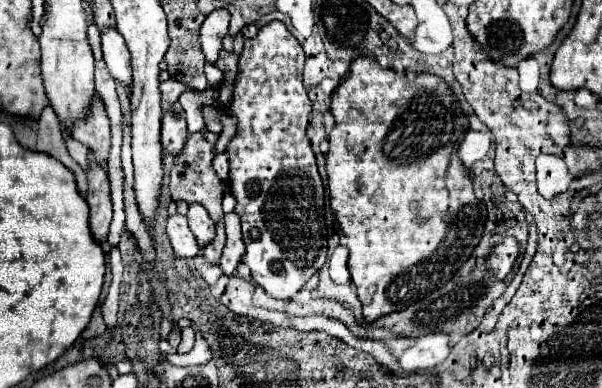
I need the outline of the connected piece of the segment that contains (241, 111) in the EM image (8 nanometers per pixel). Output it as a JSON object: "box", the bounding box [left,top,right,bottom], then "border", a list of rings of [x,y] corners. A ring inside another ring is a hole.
{"box":[226,21,328,301],"border":[[[270,21],[260,27],[256,37],[246,39],[232,99],[226,103],[226,111],[238,119],[238,135],[228,143],[226,157],[230,163],[230,191],[236,197],[234,213],[242,221],[242,239],[246,243],[244,263],[252,271],[252,281],[278,301],[290,301],[304,287],[304,283],[324,265],[328,249],[324,185],[306,135],[312,103],[302,85],[302,67],[304,51],[298,39],[282,21]]]}

